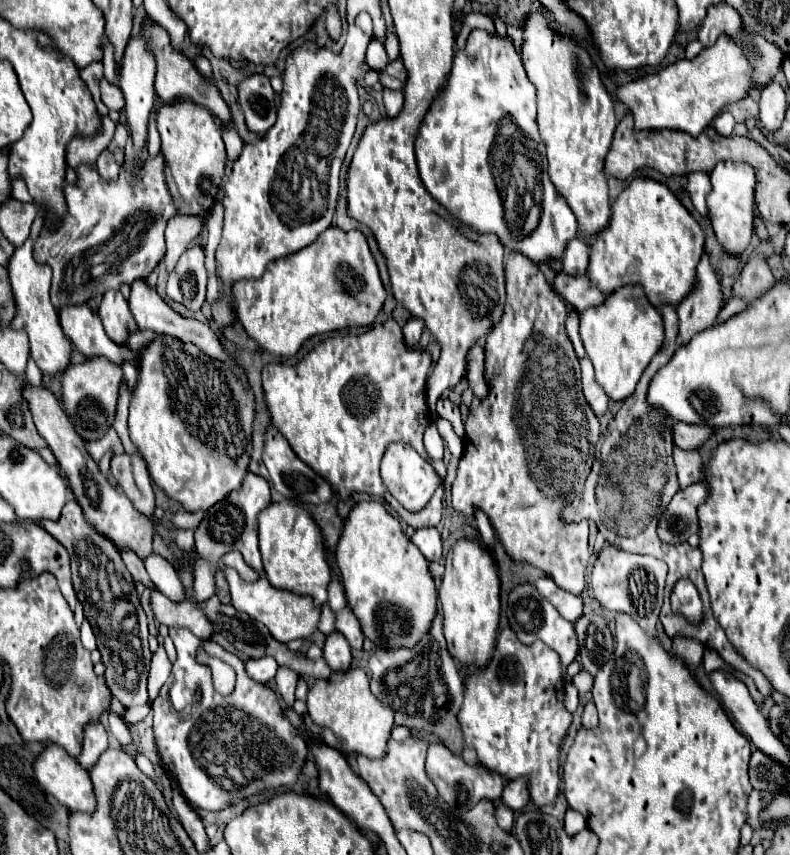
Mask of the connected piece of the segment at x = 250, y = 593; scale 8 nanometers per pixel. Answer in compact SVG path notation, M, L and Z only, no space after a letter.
M219 565L221 573L225 575L227 583L229 583L229 593L231 593L231 605L241 611L241 613L247 613L251 617L255 617L257 621L261 621L269 633L281 641L281 643L287 643L291 639L303 639L303 637L309 637L317 631L317 621L319 621L319 613L321 609L313 605L313 599L307 597L307 595L297 595L297 593L291 593L291 591L285 591L285 589L275 589L265 577L259 577L257 581L253 583L247 583L239 577L239 573L233 569L233 567L227 567L227 565Z

